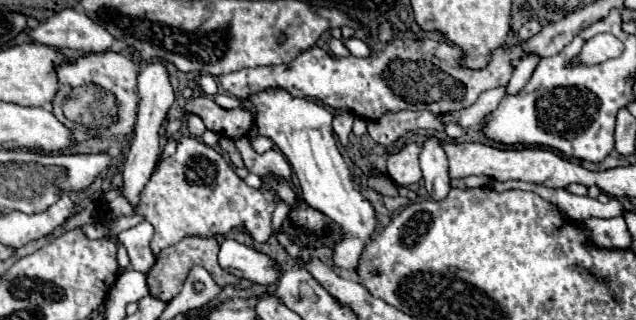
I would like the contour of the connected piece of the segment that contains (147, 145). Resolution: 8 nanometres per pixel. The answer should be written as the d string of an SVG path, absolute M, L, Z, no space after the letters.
M150 61L146 65L146 69L140 69L140 73L138 73L138 97L140 97L140 101L138 101L138 111L136 111L134 139L132 139L130 151L126 155L124 169L122 169L122 181L124 181L122 197L132 207L138 207L140 193L154 171L154 165L156 165L158 155L160 155L160 127L162 127L162 121L164 121L170 105L174 103L174 89L170 85L168 71L166 71L166 65L162 61Z

